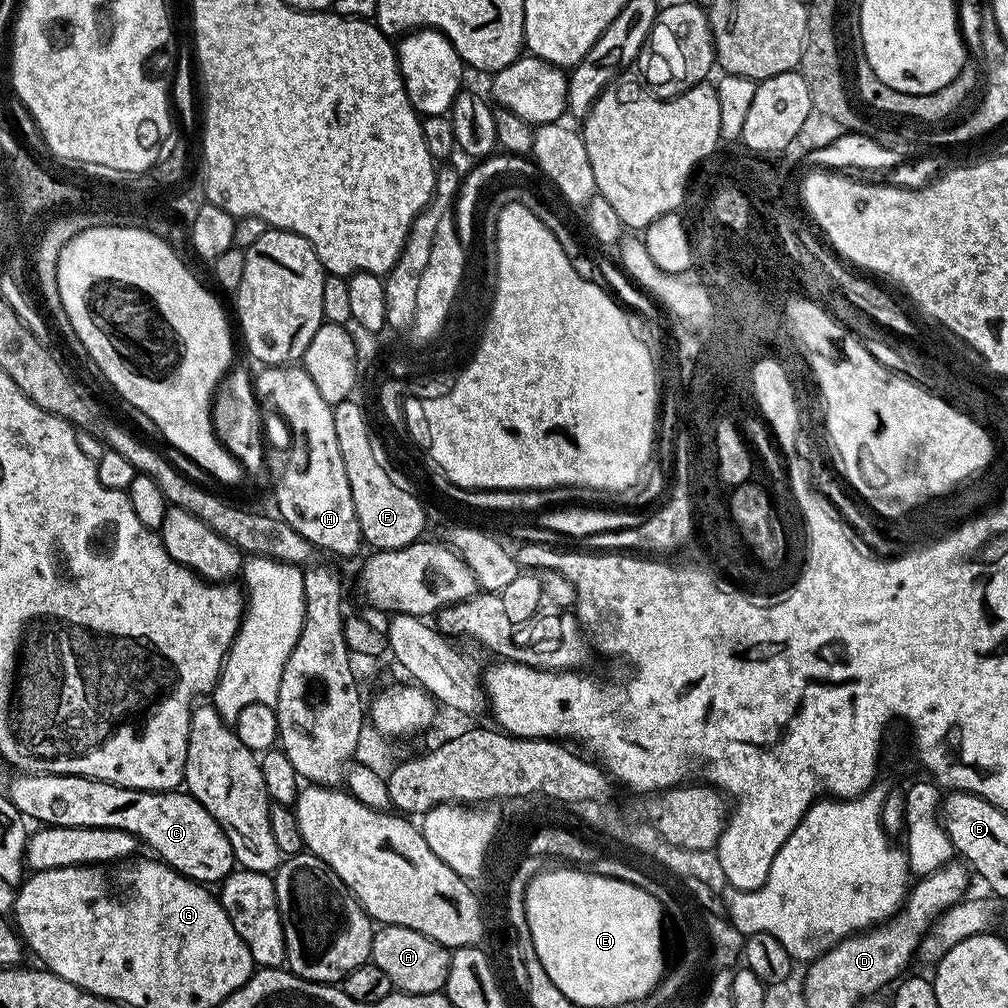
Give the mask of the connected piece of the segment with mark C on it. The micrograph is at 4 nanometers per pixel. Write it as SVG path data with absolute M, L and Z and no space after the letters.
M45 772L13 777L6 789L8 801L21 816L29 821L37 820L37 825L126 830L134 834L137 841L144 843L145 840L169 868L205 886L224 881L237 867L236 856L222 826L187 791L144 792L140 788L123 788L105 780L55 776Z

